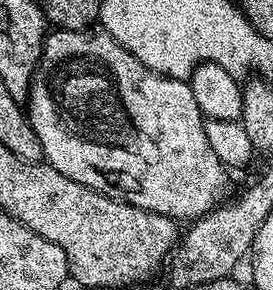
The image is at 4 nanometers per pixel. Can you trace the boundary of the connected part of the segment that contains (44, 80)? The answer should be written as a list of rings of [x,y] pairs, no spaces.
[[[52,30],[44,37],[44,49],[40,61],[36,63],[36,72],[32,75],[32,85],[28,87],[26,115],[34,134],[38,134],[38,142],[42,142],[44,160],[54,170],[66,174],[74,182],[82,182],[82,186],[90,186],[90,190],[106,194],[123,204],[141,208],[154,214],[169,216],[177,222],[198,220],[208,212],[225,203],[224,195],[228,192],[229,169],[214,154],[210,146],[210,138],[206,138],[204,121],[206,117],[198,110],[198,101],[194,98],[194,90],[188,80],[175,80],[169,76],[150,70],[117,40],[104,30],[85,30],[82,32],[65,32]]]

